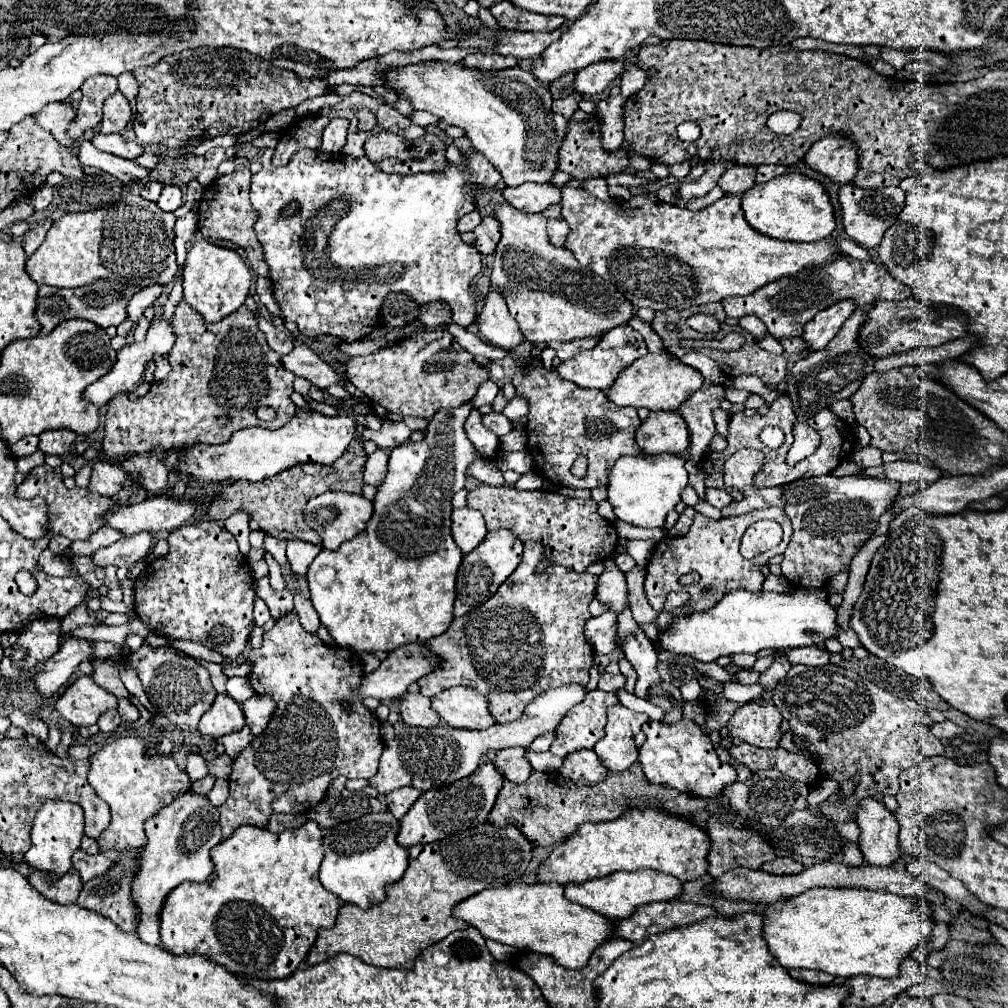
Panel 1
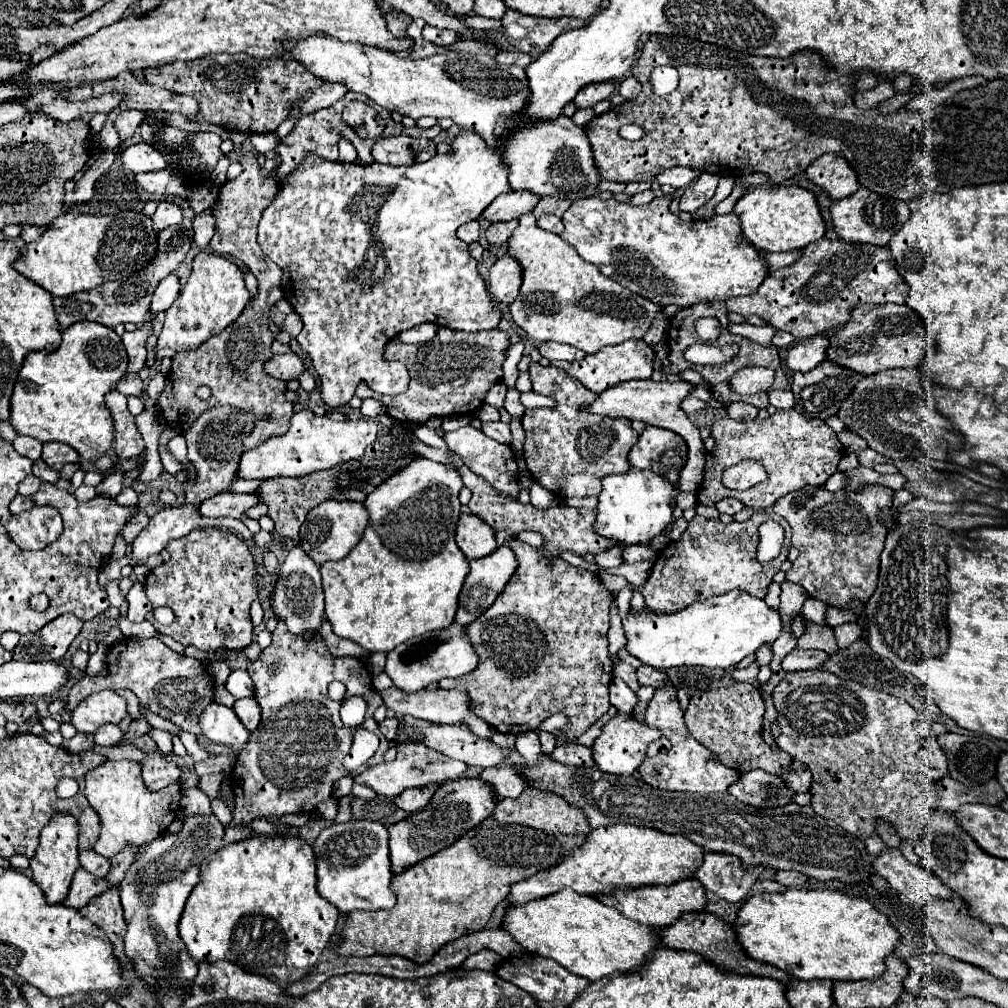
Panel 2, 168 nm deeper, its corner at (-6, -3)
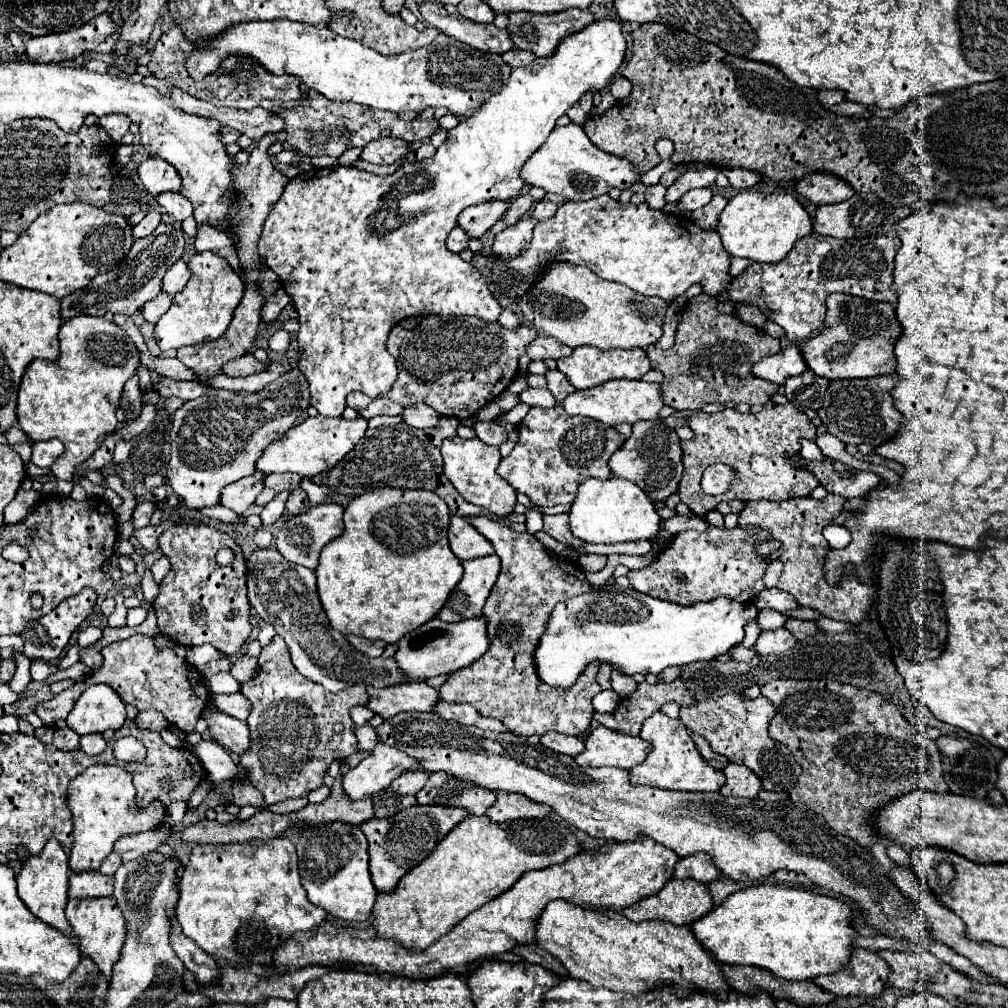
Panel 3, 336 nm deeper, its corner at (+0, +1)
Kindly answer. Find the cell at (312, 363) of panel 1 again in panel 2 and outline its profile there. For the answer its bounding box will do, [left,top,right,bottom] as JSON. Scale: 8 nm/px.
[265,351,307,381]

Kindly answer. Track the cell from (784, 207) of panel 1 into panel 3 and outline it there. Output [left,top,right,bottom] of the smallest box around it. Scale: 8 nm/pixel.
[717,191,811,263]

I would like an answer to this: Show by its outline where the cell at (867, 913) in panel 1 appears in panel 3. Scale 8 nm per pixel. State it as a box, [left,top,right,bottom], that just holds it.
[691,885,857,981]

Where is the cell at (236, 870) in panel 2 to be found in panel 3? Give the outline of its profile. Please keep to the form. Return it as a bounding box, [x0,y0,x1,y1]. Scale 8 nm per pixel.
[175,837,327,965]

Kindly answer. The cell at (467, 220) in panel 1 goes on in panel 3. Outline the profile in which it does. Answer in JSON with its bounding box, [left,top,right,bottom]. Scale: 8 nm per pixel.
[447,227,469,253]

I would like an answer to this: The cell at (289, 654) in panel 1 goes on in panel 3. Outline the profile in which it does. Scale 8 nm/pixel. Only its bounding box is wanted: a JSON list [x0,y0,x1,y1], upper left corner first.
[241,635,369,803]

